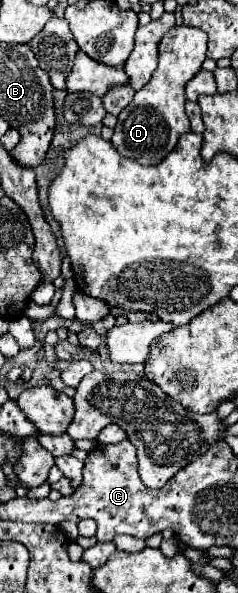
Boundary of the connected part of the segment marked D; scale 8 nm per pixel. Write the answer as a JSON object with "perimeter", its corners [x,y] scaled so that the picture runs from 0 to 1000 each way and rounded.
{"perimeter":[[[731,44],[672,67],[672,105],[647,118],[630,138],[563,159],[563,169],[504,189],[496,209],[479,216],[471,243],[529,263],[588,277],[664,277],[739,246],[756,226],[798,219],[798,202],[773,189],[773,145],[832,125],[849,105],[866,101],[866,67],[874,61],[824,44]]]}

